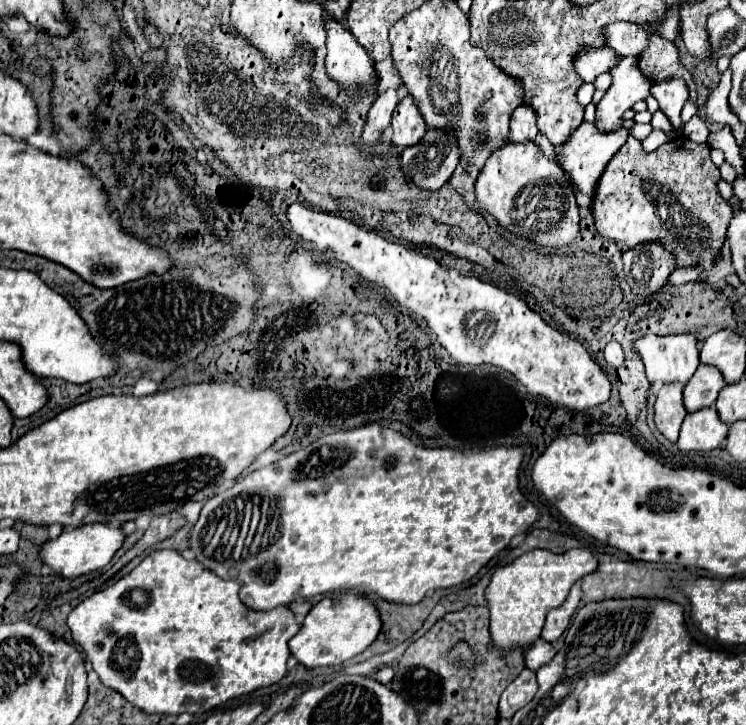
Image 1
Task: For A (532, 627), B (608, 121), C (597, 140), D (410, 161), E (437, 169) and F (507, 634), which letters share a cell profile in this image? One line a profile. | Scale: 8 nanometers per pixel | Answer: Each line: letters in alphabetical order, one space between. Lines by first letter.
A F
B
C
D E

